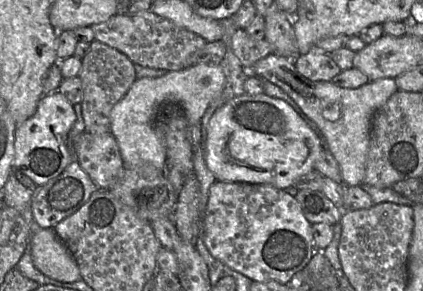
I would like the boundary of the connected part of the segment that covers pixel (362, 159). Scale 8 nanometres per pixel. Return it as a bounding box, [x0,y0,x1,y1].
[250,53,398,185]

